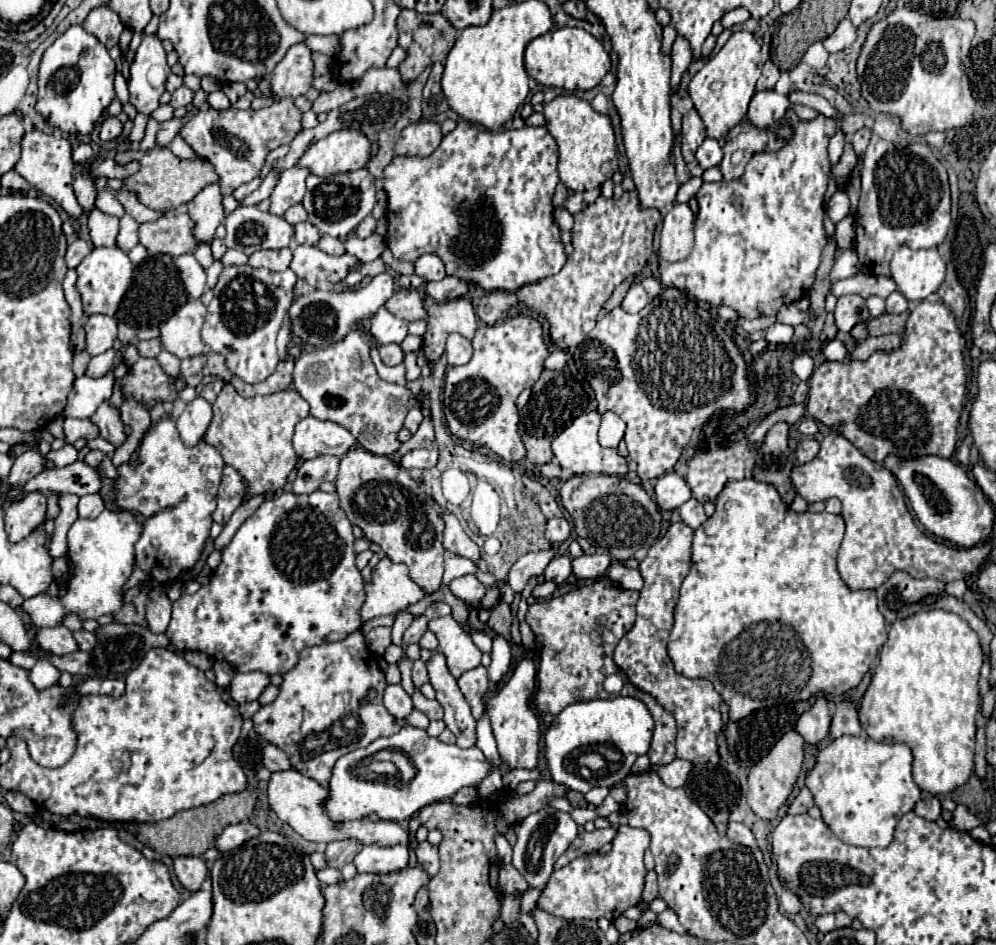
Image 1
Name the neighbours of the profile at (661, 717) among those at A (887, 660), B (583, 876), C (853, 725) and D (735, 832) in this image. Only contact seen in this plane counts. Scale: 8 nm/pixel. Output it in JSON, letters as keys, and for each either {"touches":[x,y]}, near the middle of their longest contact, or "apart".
{"A":"apart","B":"apart","C":"apart","D":"apart"}

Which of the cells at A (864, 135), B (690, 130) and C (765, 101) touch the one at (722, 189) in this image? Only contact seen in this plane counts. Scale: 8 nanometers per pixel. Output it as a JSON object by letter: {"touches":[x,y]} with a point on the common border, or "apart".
{"A":{"touches":[858,129]},"B":"apart","C":{"touches":[784,115]}}

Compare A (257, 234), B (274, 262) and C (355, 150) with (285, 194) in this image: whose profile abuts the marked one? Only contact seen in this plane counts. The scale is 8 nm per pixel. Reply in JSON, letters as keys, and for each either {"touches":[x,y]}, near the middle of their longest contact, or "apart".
{"A":{"touches":[275,214]},"B":"apart","C":{"touches":[304,167]}}

